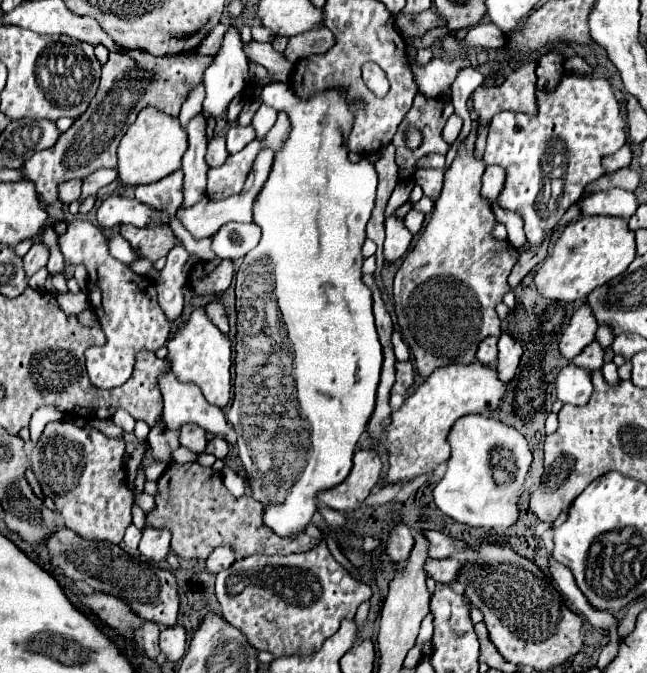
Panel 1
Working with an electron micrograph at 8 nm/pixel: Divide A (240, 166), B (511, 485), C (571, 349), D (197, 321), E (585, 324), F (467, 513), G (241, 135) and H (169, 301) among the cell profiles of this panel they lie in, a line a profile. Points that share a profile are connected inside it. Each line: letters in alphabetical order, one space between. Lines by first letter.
A
B F
C E
D
G
H

